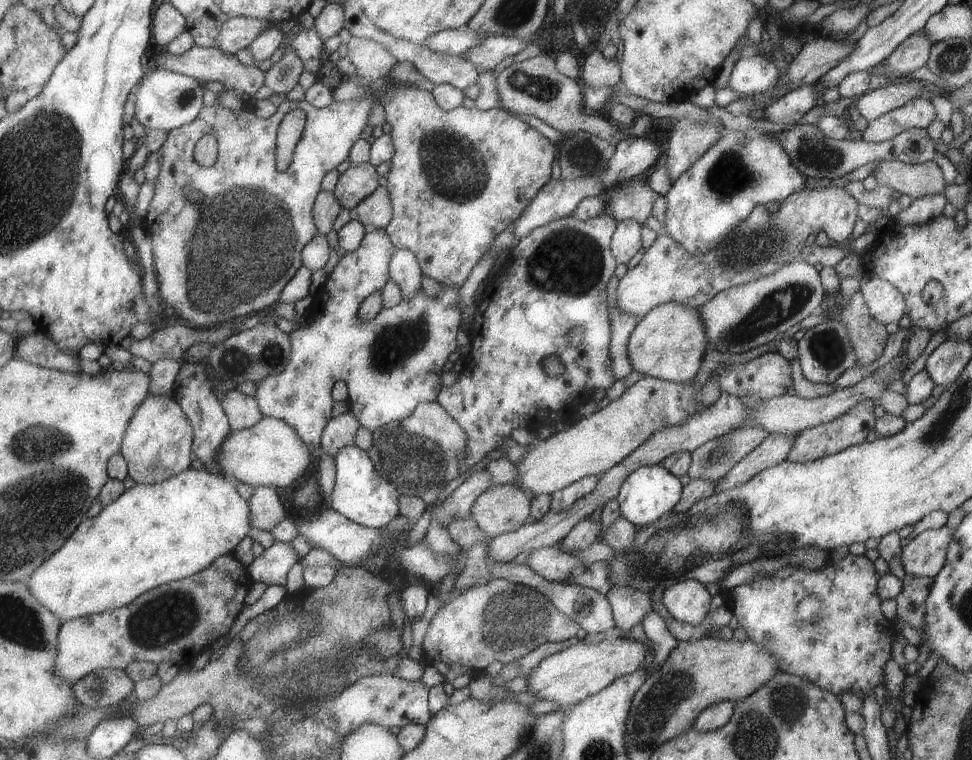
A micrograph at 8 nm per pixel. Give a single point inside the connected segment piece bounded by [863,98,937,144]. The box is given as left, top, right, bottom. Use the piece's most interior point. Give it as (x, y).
(919, 113)

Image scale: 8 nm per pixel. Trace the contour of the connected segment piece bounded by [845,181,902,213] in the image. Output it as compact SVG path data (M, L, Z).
M855 181L848 182L845 188L858 204L868 206L868 208L876 208L876 210L884 210L885 213L888 212L890 204L900 200L902 196L890 184L878 184L873 190L867 190L862 182Z

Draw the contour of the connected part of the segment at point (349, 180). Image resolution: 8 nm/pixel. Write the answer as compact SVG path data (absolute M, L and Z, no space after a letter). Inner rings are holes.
M368 162L362 166L351 166L348 171L341 175L336 195L344 209L355 213L360 204L364 203L375 194L380 188L380 170L374 164Z

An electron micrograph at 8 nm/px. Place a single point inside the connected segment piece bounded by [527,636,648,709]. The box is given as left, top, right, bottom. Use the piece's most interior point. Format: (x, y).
(570, 677)

